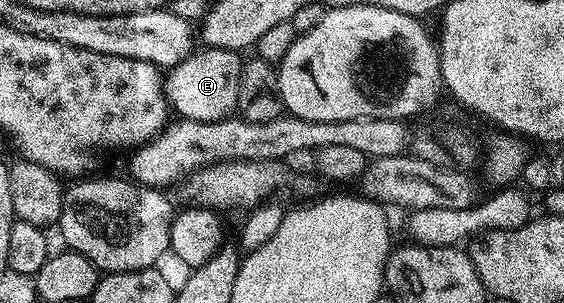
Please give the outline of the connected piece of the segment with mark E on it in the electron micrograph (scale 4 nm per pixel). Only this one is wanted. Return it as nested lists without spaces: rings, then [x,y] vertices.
[[[204,47],[202,49],[203,52],[200,50],[195,50],[191,53],[190,56],[184,58],[179,65],[175,66],[174,68],[170,69],[166,73],[165,76],[165,91],[167,93],[167,98],[172,109],[175,108],[179,111],[178,115],[182,117],[184,120],[196,120],[197,122],[213,122],[214,120],[226,120],[228,117],[232,115],[239,107],[239,91],[241,90],[241,70],[244,66],[244,61],[242,59],[239,60],[240,53],[238,51],[229,49],[229,48],[209,48]]]

